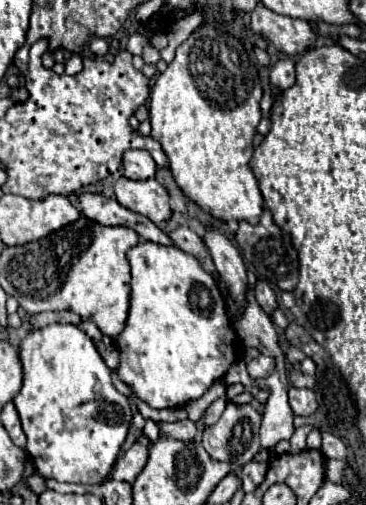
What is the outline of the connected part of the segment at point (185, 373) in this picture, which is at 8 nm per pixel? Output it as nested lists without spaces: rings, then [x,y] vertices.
[[[146,241],[128,251],[128,261],[132,267],[132,297],[126,327],[118,335],[118,377],[132,389],[138,399],[148,403],[152,409],[182,407],[188,401],[202,397],[214,381],[226,375],[230,365],[240,357],[242,343],[230,327],[228,315],[224,311],[224,297],[214,277],[206,273],[192,255],[174,245]]]

